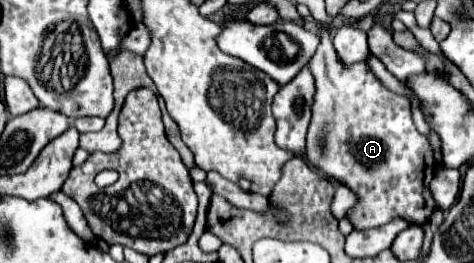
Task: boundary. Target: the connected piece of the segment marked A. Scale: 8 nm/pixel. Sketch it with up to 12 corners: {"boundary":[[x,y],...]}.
{"boundary":[[322,31],[306,159],[356,231],[428,223],[436,161],[410,99]]}

